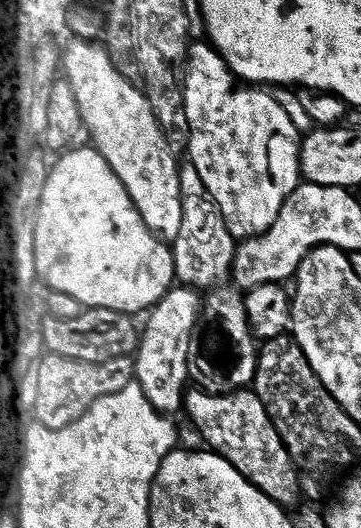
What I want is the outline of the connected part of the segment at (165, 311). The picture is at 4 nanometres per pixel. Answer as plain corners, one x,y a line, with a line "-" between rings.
174,286
148,313
135,353
135,382
147,394
147,402
162,414
180,413
190,387
189,351
193,328
201,314
202,297
192,288

